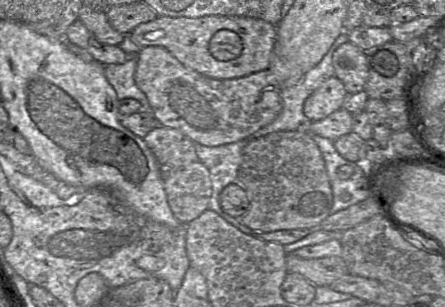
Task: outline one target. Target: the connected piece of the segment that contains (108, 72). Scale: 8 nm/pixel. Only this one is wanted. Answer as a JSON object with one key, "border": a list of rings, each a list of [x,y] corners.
{"border":[[[128,58],[122,64],[104,66],[104,74],[116,91],[119,100],[133,98],[140,102],[141,110],[153,114],[152,107],[144,92],[135,83],[137,60]]]}

